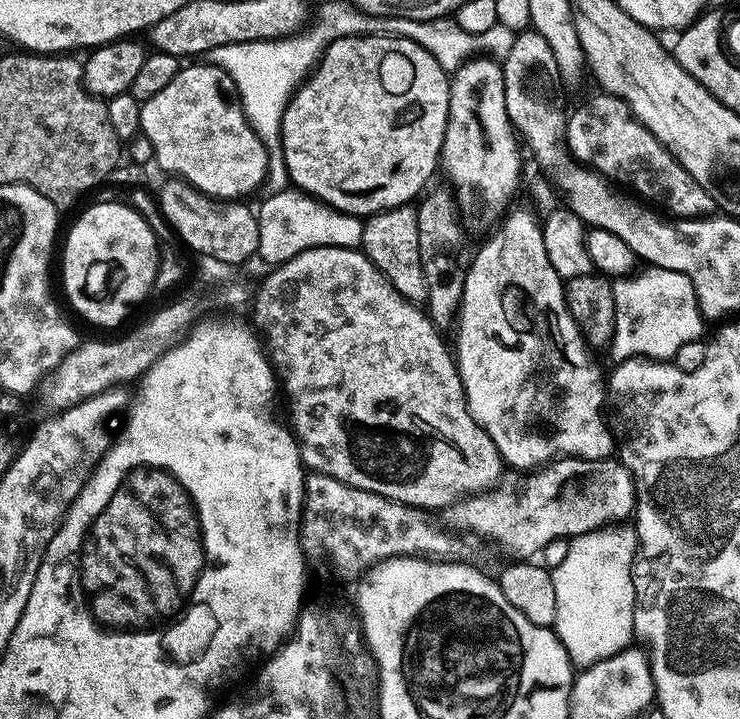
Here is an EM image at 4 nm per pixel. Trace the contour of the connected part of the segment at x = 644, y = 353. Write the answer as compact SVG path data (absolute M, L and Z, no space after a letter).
M651 266L643 270L617 279L612 286L616 325L610 353L616 362L633 358L647 358L652 362L671 361L676 358L672 356L679 354L680 348L694 343L706 327L693 283L686 274Z

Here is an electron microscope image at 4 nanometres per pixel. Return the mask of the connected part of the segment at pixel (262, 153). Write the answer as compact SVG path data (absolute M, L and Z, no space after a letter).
M192 62L181 67L173 80L154 98L143 101L140 106L140 131L150 138L154 145L155 163L160 164L164 174L181 178L195 185L200 192L215 196L219 200L239 201L247 192L259 189L268 174L268 149L258 138L258 134L248 124L244 116L244 107L236 93L234 82L226 70L216 64Z

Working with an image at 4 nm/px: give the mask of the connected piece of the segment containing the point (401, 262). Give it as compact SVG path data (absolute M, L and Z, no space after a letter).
M403 204L385 212L379 212L363 221L364 229L360 248L370 262L398 290L398 294L413 302L428 299L426 278L422 270L422 258L418 250L418 214L412 204Z

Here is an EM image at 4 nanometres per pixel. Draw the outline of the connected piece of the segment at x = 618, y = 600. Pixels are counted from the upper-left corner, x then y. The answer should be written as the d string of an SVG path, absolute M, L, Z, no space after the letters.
M635 527L598 528L575 537L568 544L566 558L551 569L558 601L554 631L568 651L568 659L581 669L623 652L633 643L636 595L632 561L636 559L636 546Z

